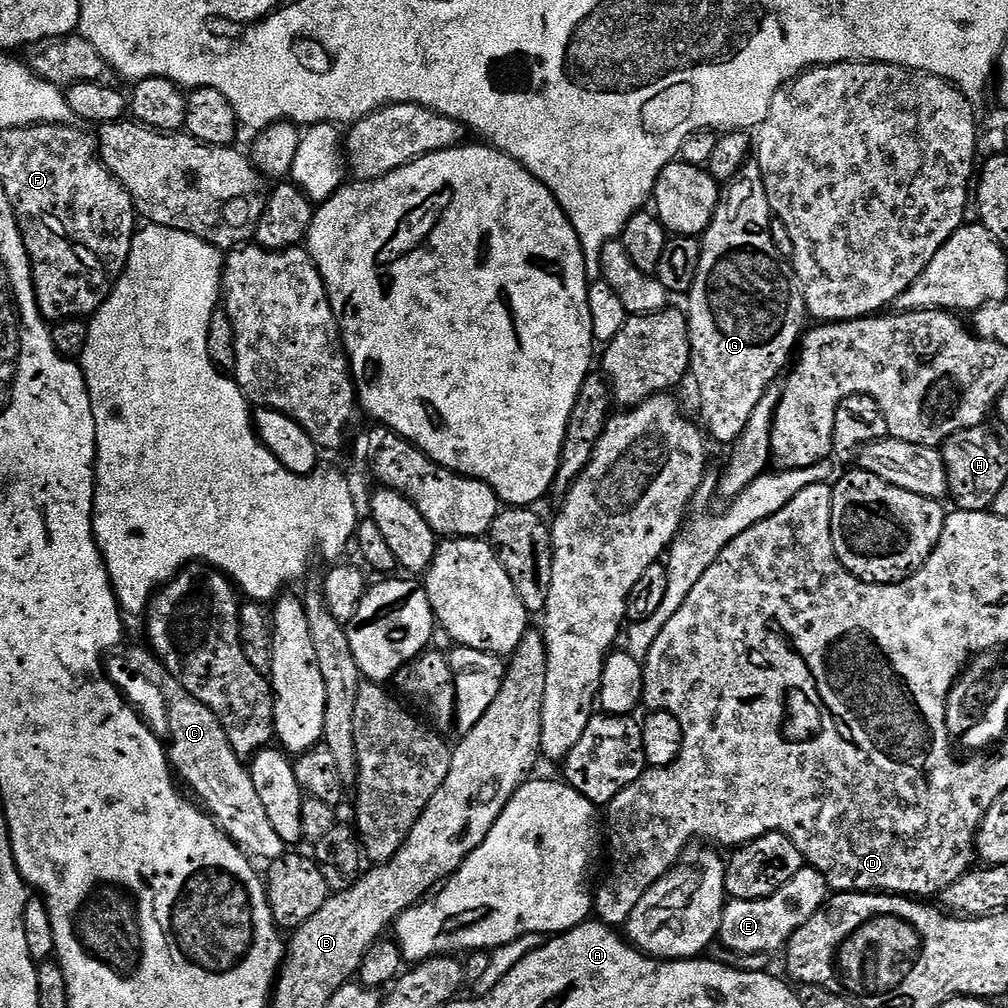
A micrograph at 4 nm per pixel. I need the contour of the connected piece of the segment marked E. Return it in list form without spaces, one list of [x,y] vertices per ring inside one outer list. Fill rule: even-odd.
[[[806,866],[798,874],[794,874],[794,878],[790,878],[790,882],[786,882],[786,886],[782,886],[782,890],[778,890],[774,894],[770,894],[761,900],[732,900],[725,905],[724,918],[720,927],[719,943],[724,943],[732,952],[741,952],[744,956],[760,956],[763,952],[776,952],[787,945],[788,940],[802,926],[806,926],[806,922],[810,922],[810,918],[816,911],[823,908],[828,897],[830,889],[824,875],[817,868]]]

